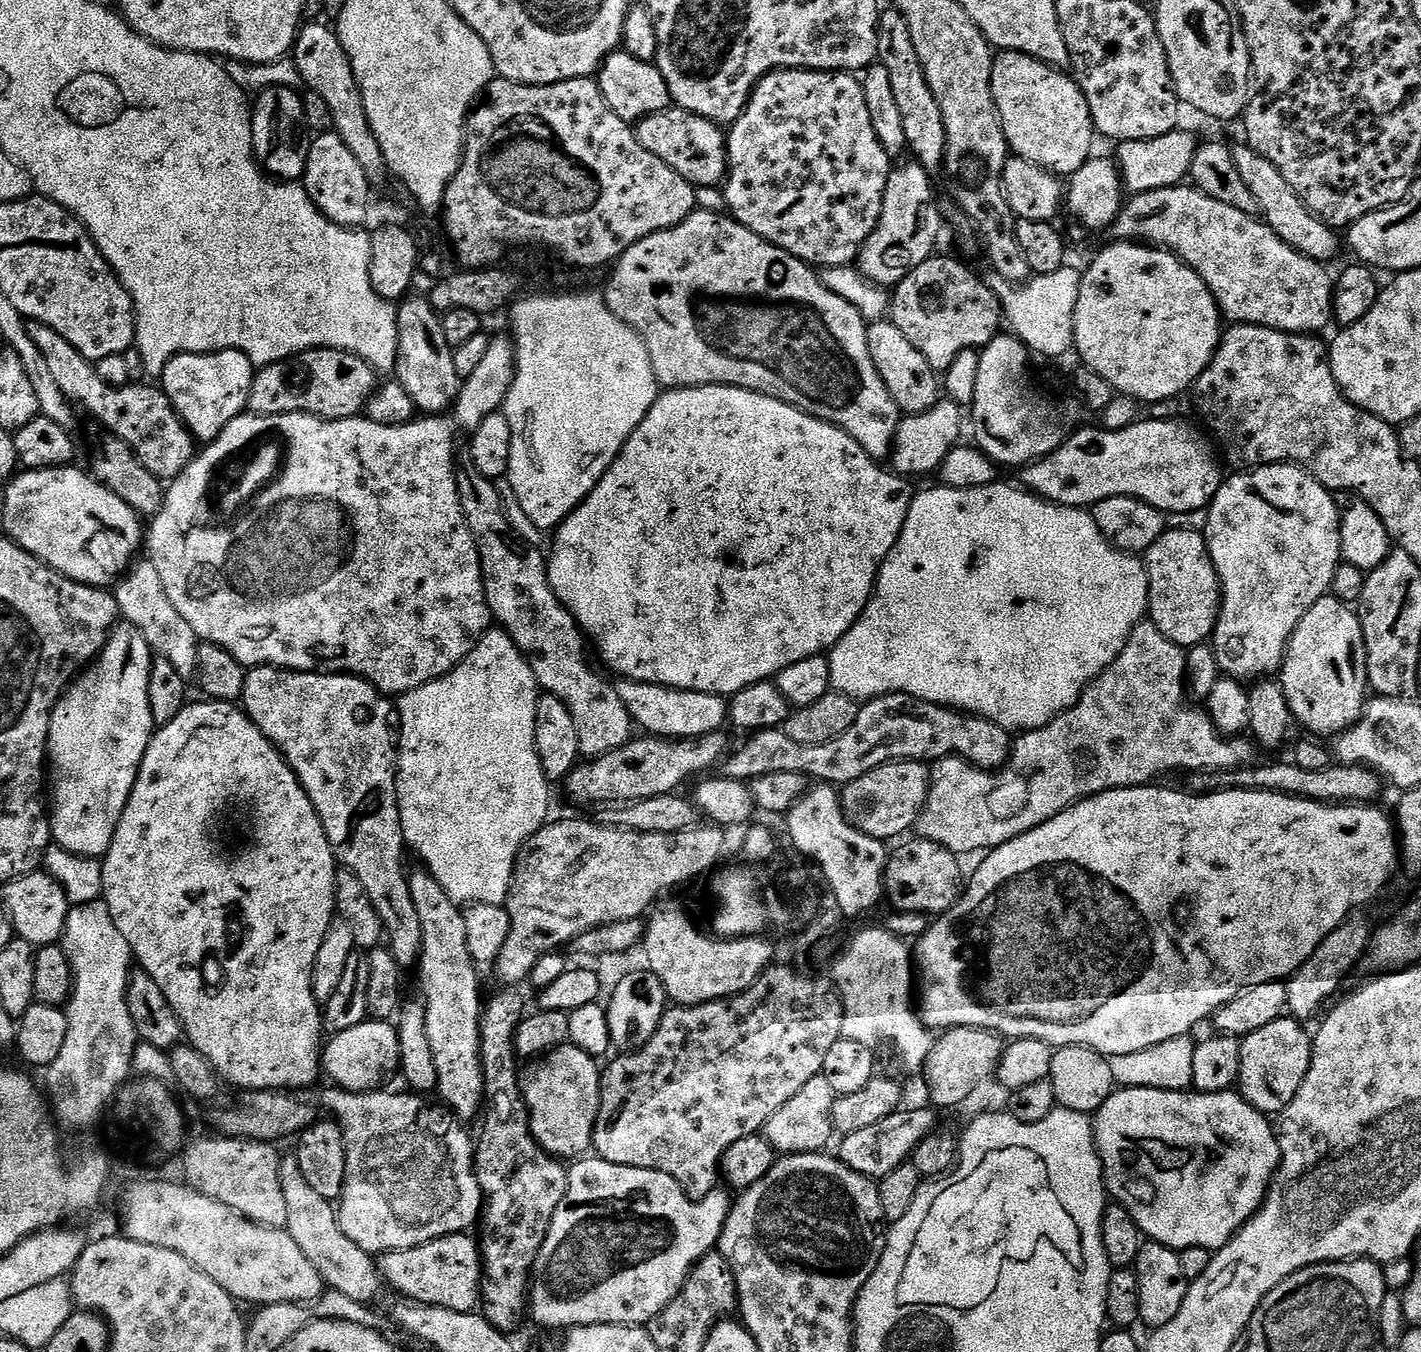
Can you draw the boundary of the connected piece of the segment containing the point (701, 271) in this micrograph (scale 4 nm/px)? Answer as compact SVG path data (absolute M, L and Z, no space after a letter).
M697 210L691 212L681 224L650 234L634 246L627 248L619 260L615 261L612 270L612 277L608 280L608 289L602 292L602 299L619 320L626 322L626 326L630 326L644 340L646 350L650 354L650 362L654 366L656 382L661 389L699 388L702 384L729 384L731 388L745 388L751 392L786 402L790 406L802 409L803 412L808 412L811 416L817 416L819 420L825 420L827 424L841 428L843 432L850 434L850 438L854 438L854 442L858 442L858 446L862 446L862 450L866 450L868 456L877 462L887 461L891 457L902 413L894 402L894 398L890 398L890 390L886 390L870 358L870 350L866 346L868 324L864 316L858 314L858 310L854 310L850 302L846 302L846 298L838 298L838 294L834 294L822 283L813 265L806 264L791 256L786 250L766 242L761 236L750 231L747 226L733 220L731 215Z

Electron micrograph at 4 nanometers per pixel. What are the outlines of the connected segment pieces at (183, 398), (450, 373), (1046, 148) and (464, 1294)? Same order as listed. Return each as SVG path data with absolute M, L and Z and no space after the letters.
M233 348L225 352L184 352L164 367L162 390L197 441L211 442L234 418L245 415L256 374L250 358Z
M409 295L396 308L398 322L398 346L394 376L410 394L417 409L424 414L444 414L460 397L462 378L454 370L454 348L447 344L441 317L432 306L431 299Z
M1001 51L992 61L992 100L996 103L996 115L1000 118L1009 149L1023 160L1034 162L1061 178L1071 178L1093 155L1090 106L1067 71L1044 64L1024 52Z
M468 1234L443 1236L422 1246L383 1253L378 1260L381 1281L400 1295L397 1297L414 1304L442 1306L459 1312L473 1311L482 1300L482 1261L480 1245L470 1237Z

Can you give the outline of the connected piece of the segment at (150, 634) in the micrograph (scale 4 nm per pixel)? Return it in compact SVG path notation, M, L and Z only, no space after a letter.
M151 558L137 559L115 585L114 595L120 608L120 616L140 631L142 638L146 638L146 642L152 647L153 653L166 658L170 666L174 666L174 670L182 674L184 680L191 681L196 674L201 641L190 622L186 622L186 618L182 618L182 614L174 610L174 602L170 602Z

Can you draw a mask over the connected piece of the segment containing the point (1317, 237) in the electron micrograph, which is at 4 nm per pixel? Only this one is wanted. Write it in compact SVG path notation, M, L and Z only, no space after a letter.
M1244 142L1232 148L1232 158L1234 166L1238 166L1238 175L1242 177L1242 182L1246 182L1250 194L1254 194L1257 213L1264 223L1270 226L1270 230L1274 230L1274 234L1278 234L1278 238L1286 242L1286 246L1298 250L1311 260L1329 262L1328 260L1335 258L1336 251L1342 248L1341 237L1339 240L1336 237L1339 235L1300 201L1298 194L1294 194L1290 182L1282 178L1278 166L1262 158L1262 154L1258 154Z

